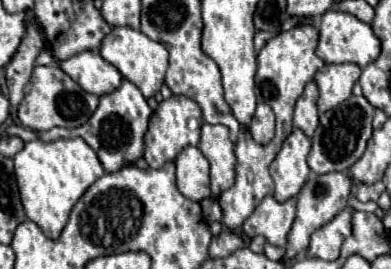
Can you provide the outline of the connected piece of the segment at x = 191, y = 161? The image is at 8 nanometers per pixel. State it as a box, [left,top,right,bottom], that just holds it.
[175,146,211,200]

